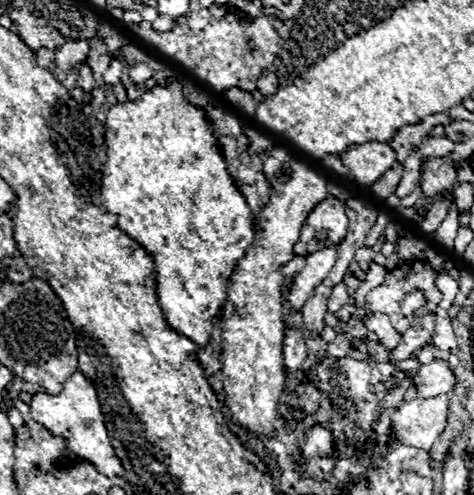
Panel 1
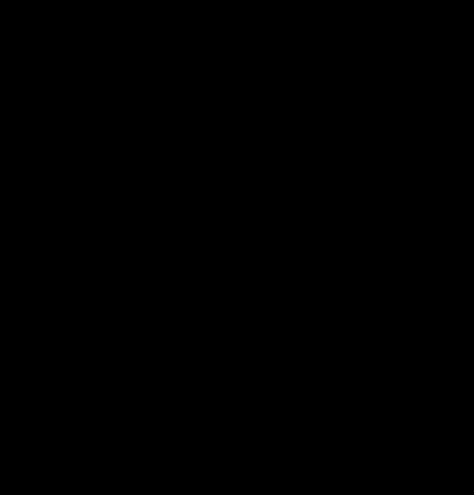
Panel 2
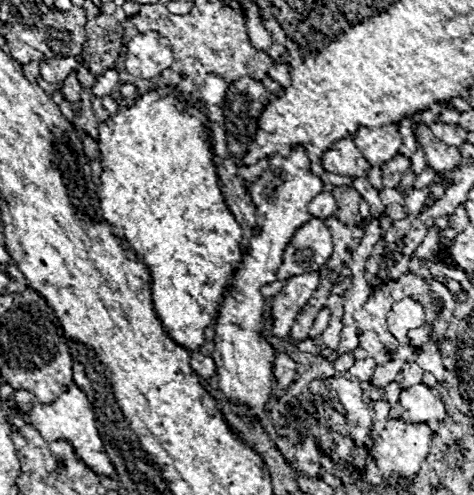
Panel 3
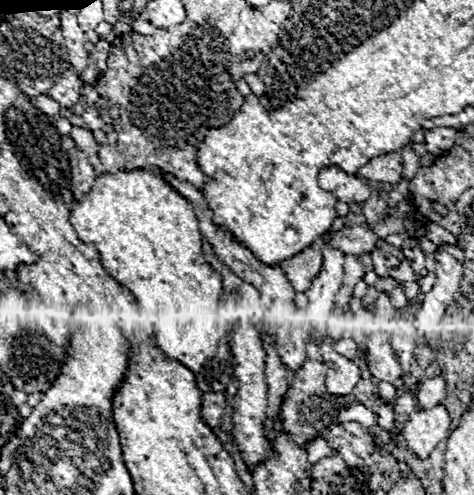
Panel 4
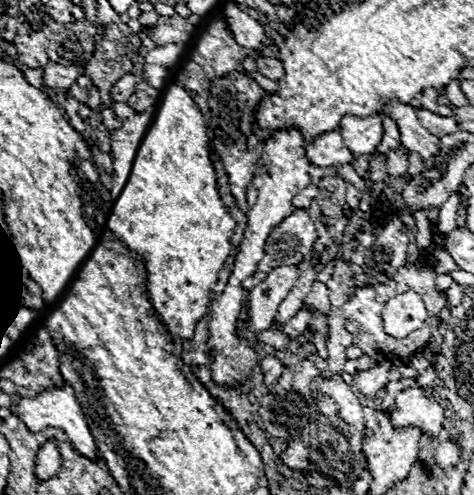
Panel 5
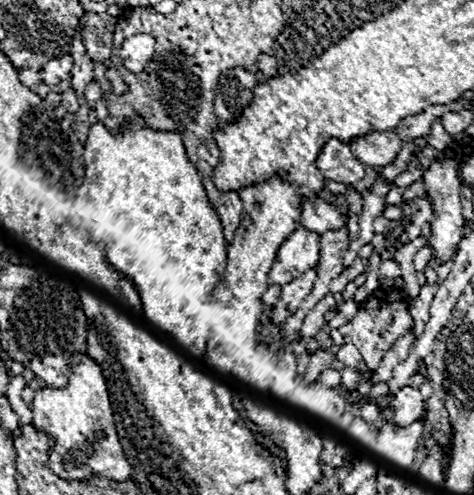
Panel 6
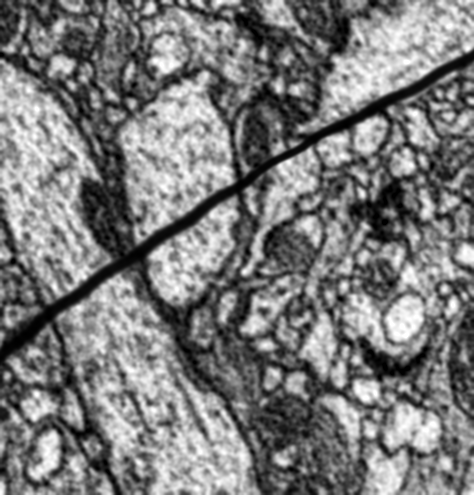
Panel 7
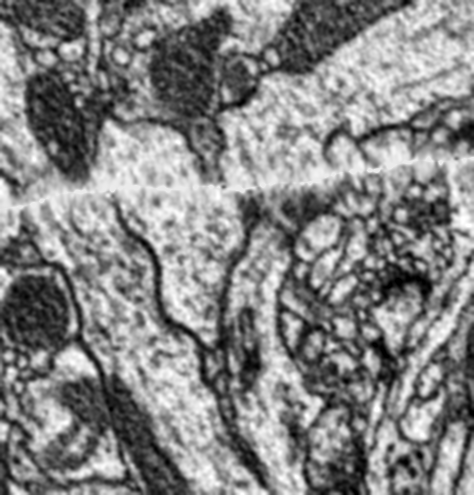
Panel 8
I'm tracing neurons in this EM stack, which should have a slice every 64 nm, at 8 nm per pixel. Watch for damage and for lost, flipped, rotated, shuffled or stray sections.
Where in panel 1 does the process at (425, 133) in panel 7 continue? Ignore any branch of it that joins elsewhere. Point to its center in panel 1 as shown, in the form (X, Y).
(439, 177)

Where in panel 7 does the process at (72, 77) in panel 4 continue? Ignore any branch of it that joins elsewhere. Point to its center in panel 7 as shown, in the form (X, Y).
(61, 68)

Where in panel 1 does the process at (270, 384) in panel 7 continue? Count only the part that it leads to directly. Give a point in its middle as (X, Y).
(295, 352)

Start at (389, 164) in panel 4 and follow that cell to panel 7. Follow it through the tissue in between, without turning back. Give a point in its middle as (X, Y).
(370, 133)

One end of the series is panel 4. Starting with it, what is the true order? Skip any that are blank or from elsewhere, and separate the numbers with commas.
4, 8, 6, 1, 3, 5, 7

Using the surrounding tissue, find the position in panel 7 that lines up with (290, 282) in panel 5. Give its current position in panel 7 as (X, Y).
(300, 287)

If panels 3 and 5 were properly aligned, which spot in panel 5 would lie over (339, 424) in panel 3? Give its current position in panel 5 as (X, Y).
(332, 419)

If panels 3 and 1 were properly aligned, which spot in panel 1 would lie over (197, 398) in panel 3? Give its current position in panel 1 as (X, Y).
(202, 392)

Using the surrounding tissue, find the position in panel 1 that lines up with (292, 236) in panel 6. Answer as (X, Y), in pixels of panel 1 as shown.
(321, 203)

